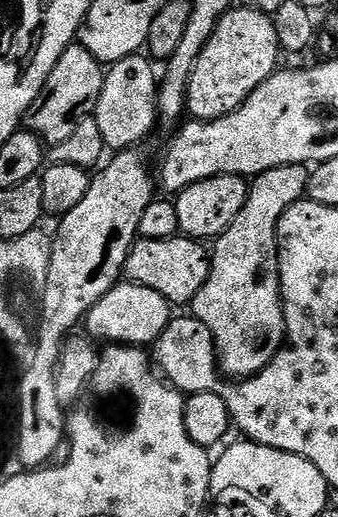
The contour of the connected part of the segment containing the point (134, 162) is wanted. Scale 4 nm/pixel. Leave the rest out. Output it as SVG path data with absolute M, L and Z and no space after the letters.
M130 149L118 151L94 174L89 181L89 188L83 201L71 209L71 213L60 216L61 223L53 235L51 249L51 267L47 269L45 288L39 293L41 299L41 328L35 331L37 348L29 359L29 368L21 379L21 424L17 427L17 455L21 458L22 468L41 469L50 462L49 459L57 450L62 450L67 439L67 411L59 401L57 388L57 370L61 367L61 348L64 346L69 331L80 324L91 308L103 296L122 282L125 262L129 251L139 236L139 220L143 217L143 209L155 198L155 179L149 176L149 167L140 155L140 150Z

